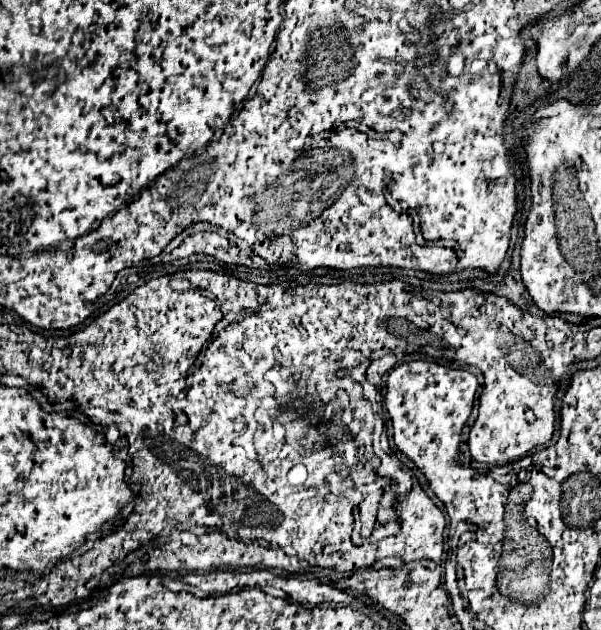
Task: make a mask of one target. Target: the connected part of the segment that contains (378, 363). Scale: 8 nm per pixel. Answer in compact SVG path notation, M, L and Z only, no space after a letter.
M381 357L370 361L366 377L370 383L381 387L382 377L385 373L388 372L383 368L383 357Z

